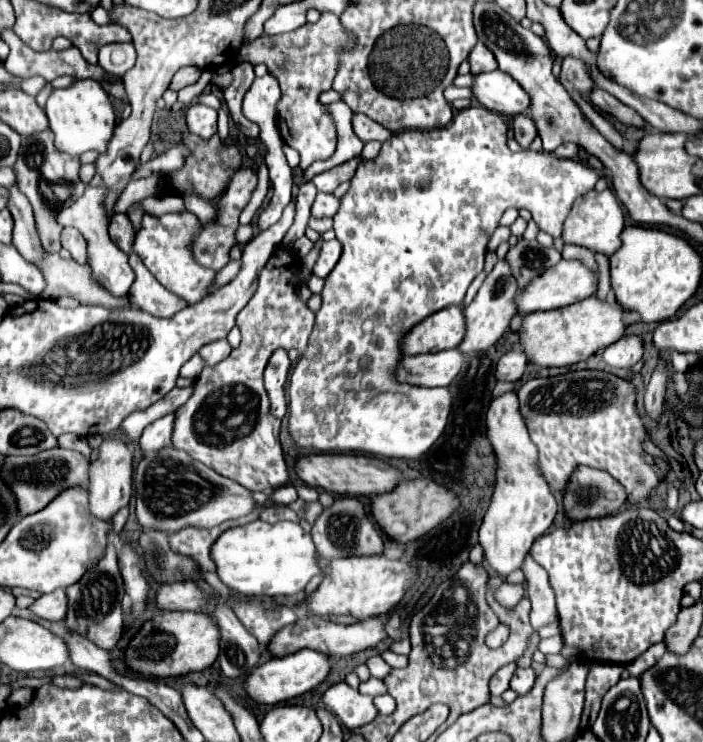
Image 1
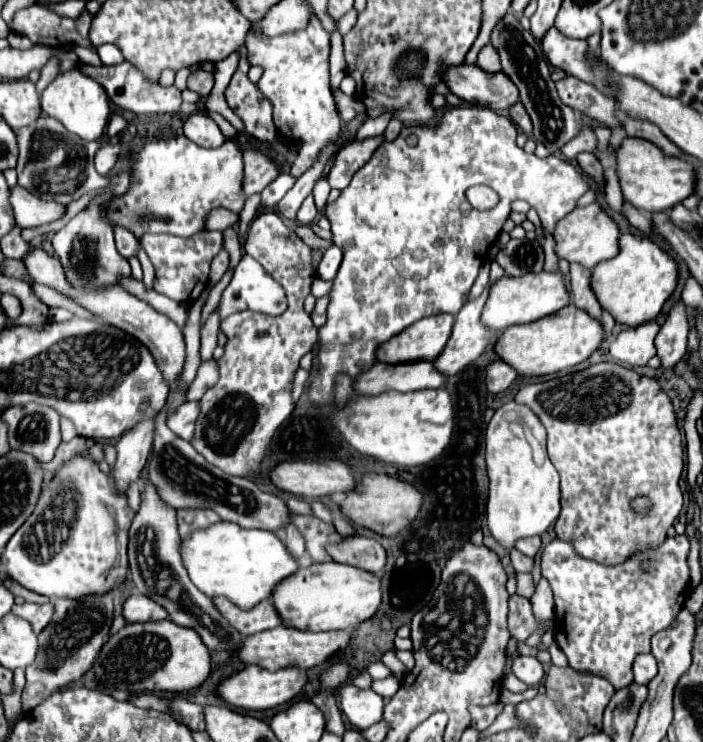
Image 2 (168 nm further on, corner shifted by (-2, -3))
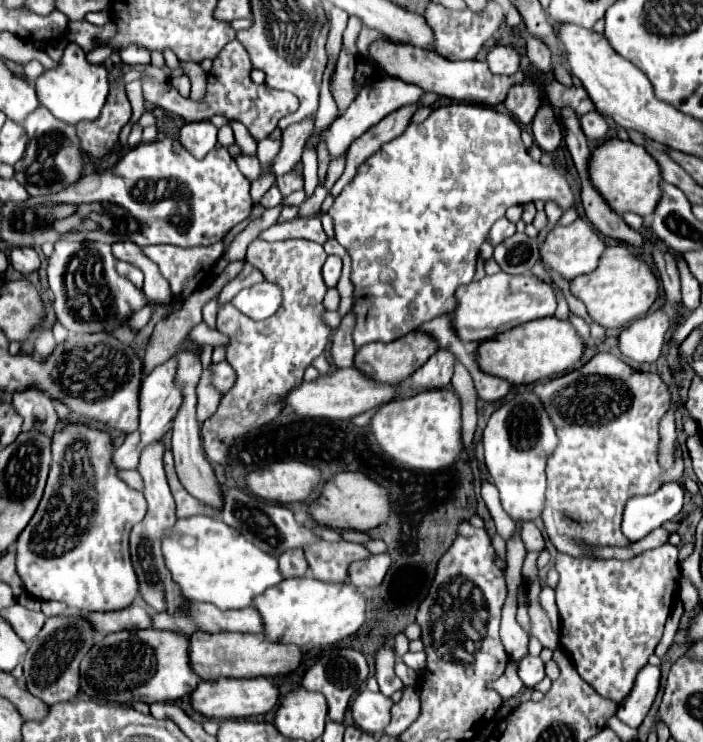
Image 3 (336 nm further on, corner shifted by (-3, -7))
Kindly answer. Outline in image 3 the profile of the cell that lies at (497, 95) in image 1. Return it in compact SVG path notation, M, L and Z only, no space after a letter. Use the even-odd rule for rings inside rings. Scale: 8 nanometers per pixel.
M392 40L374 42L372 58L376 58L376 66L392 78L398 78L408 84L416 84L426 92L434 92L446 96L456 102L474 102L486 106L500 106L514 82L522 82L524 74L518 72L514 76L496 76L488 70L484 60L446 60L436 52L428 52L410 44L396 44Z

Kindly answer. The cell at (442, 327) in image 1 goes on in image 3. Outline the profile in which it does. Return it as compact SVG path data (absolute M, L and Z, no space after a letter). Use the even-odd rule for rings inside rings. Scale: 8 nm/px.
M410 332L404 338L392 340L388 344L384 342L370 342L356 350L354 354L354 368L364 370L368 376L376 378L376 382L404 382L408 380L420 366L426 364L426 360L438 350L436 340L432 340L428 334L422 332Z

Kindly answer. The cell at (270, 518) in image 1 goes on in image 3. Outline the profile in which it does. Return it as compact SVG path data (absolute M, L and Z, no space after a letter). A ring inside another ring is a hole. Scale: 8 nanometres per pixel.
M288 550L278 558L278 566L280 566L280 574L284 574L284 578L300 578L308 574L308 562L304 558L302 550Z

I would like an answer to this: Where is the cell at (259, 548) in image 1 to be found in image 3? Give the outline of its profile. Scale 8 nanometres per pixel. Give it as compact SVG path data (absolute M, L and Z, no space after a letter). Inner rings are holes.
M196 514L192 518L178 518L172 530L164 534L162 554L172 580L178 584L180 594L184 594L186 600L210 602L220 606L220 610L246 608L252 604L254 596L282 580L274 556L262 552L238 530L212 516Z

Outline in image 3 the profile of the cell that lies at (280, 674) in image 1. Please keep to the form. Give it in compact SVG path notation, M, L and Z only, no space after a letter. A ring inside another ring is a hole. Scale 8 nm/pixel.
M218 678L218 680L208 680L200 682L196 686L196 692L190 694L190 706L200 712L206 718L218 718L218 720L228 720L228 718L248 718L248 716L258 716L266 714L268 710L274 708L278 702L278 690L272 686L268 678Z

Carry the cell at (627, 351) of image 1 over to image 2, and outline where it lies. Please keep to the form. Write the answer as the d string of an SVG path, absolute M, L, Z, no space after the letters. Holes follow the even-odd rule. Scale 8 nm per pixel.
M647 322L629 330L619 332L619 336L611 342L609 354L617 364L623 366L645 366L649 358L655 356L653 340L659 332L657 322Z

